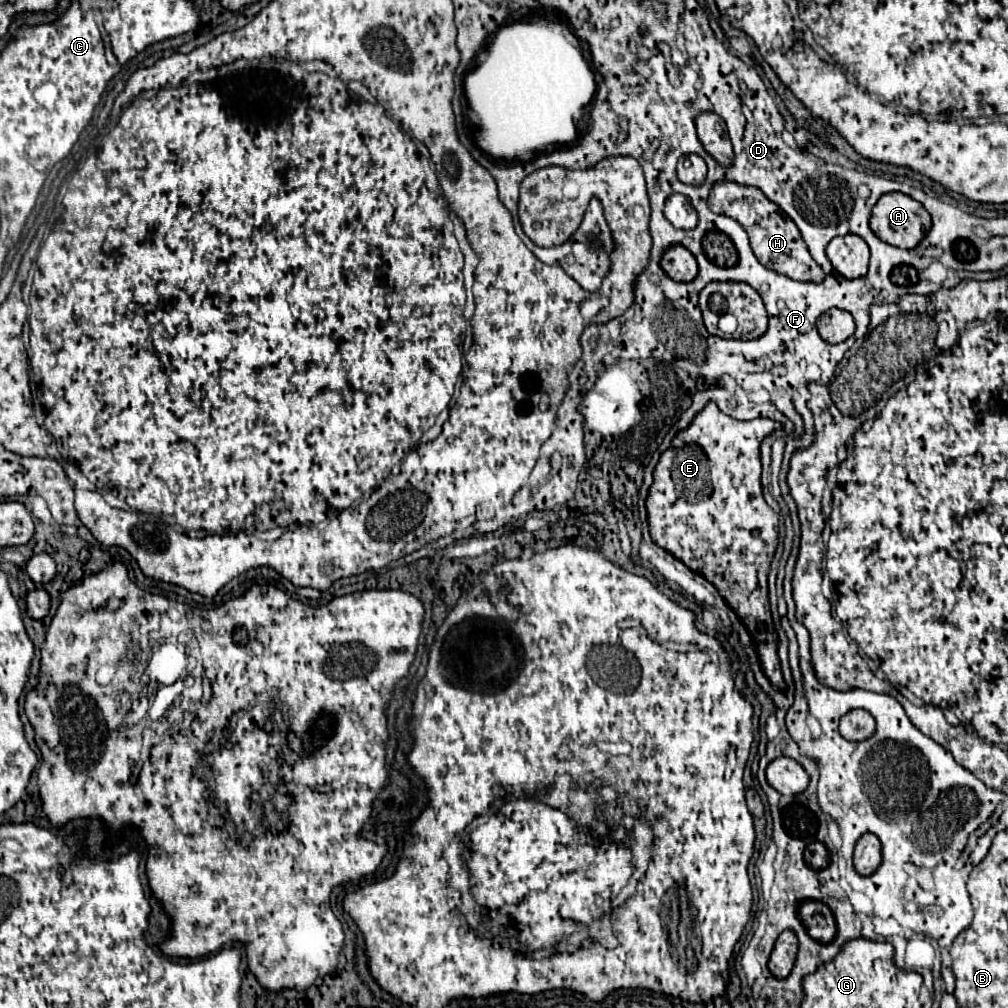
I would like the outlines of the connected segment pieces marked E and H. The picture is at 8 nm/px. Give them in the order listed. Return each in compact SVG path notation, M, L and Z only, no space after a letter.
M710 402L694 418L694 422L672 440L672 446L662 454L654 470L654 484L650 488L646 506L652 540L660 548L672 552L690 570L702 574L720 590L730 608L738 614L738 618L746 624L748 632L752 634L752 640L758 646L764 674L776 688L784 690L786 684L782 678L780 660L776 652L778 634L772 624L768 602L768 570L778 544L778 514L764 502L760 486L760 442L772 430L781 428L780 423L768 418L740 422L736 418L722 414L718 406Z
M718 182L710 190L708 206L716 214L724 214L724 216L730 216L736 222L740 222L740 226L746 230L746 234L750 238L754 256L758 258L758 262L762 266L766 266L778 274L784 274L792 280L798 280L798 282L820 284L826 278L822 268L812 260L812 256L806 248L806 242L802 240L802 234L796 228L796 224L774 202L770 202L758 188L742 186L742 184L734 184L734 182Z

